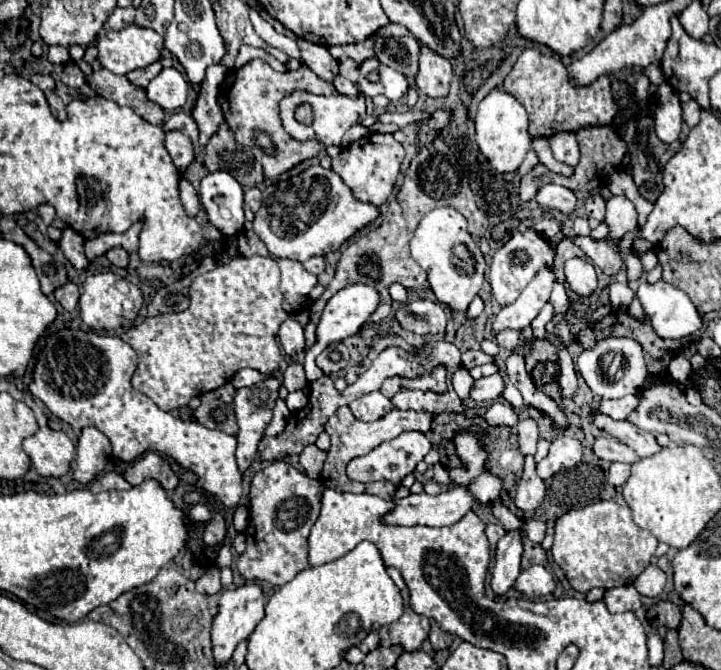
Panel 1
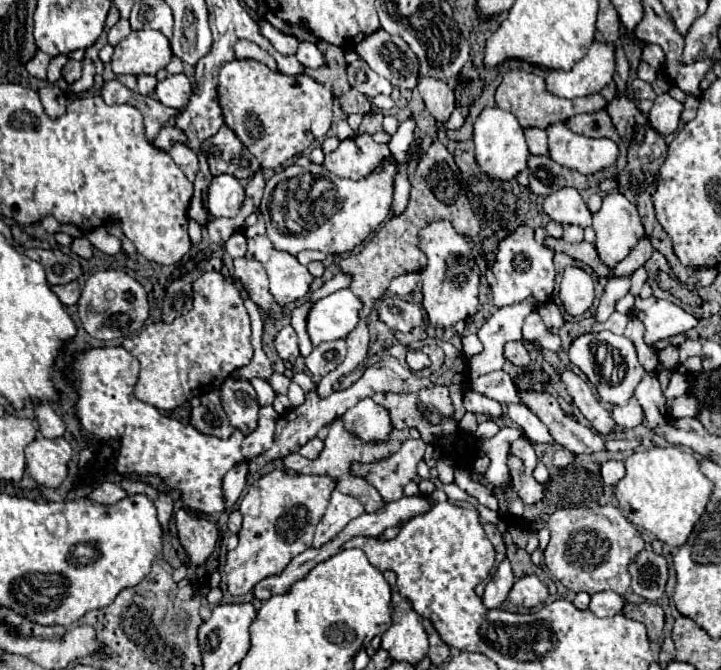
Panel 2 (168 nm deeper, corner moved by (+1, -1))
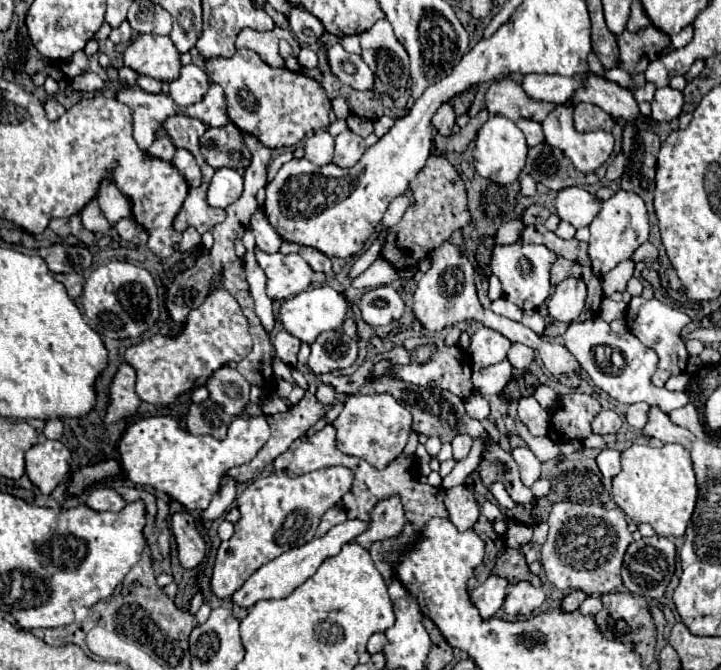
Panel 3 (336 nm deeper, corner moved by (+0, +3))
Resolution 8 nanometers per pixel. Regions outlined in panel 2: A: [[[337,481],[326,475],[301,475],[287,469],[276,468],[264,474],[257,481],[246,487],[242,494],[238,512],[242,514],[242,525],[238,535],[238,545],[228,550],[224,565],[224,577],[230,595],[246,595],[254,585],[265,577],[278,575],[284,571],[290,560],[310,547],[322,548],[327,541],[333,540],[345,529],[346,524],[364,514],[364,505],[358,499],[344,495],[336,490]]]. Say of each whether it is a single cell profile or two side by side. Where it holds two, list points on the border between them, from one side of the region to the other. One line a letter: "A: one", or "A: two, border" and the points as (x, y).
A: two, border (335, 490), (330, 494), (327, 507), (317, 522), (312, 538), (313, 545)

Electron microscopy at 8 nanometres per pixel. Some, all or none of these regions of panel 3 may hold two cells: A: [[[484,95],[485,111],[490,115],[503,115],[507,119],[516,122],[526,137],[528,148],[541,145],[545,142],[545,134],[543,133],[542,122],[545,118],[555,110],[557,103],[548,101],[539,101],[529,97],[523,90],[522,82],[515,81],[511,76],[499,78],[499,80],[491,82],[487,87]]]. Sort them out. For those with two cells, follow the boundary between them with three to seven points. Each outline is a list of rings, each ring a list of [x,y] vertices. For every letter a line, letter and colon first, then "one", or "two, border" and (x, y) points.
A: two, border (515, 121), (526, 117), (541, 123)

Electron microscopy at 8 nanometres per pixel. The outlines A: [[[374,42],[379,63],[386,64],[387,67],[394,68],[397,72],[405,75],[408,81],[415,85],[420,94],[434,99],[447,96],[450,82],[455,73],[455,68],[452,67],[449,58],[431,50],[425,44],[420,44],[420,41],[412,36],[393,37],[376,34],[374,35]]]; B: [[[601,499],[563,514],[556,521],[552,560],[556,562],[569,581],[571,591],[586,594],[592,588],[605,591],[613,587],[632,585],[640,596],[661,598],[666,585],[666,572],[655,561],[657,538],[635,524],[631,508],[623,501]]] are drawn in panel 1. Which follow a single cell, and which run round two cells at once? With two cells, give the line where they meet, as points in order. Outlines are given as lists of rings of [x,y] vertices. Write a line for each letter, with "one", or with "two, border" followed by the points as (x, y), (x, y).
A: two, border (420, 44), (417, 71), (413, 82)
B: two, border (654, 561), (637, 576), (632, 585)

